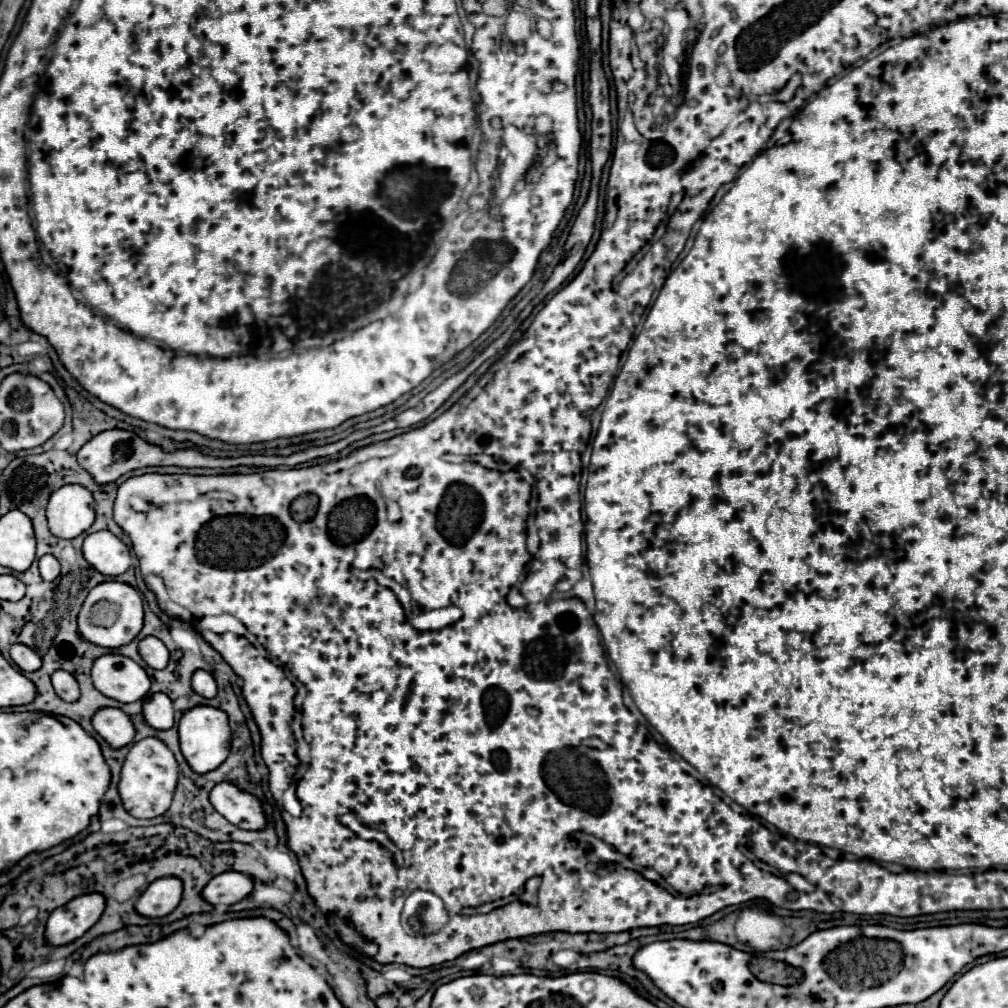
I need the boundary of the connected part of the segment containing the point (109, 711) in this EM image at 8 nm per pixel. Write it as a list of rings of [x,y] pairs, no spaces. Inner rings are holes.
[[[101,708],[93,716],[93,728],[115,750],[131,744],[135,736],[135,728],[129,716],[125,716],[125,712],[117,708]]]

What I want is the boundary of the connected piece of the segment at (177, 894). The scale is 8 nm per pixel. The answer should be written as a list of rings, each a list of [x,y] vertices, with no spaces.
[[[161,878],[147,886],[147,890],[135,902],[137,914],[145,918],[161,918],[173,912],[181,900],[183,884],[177,878]]]

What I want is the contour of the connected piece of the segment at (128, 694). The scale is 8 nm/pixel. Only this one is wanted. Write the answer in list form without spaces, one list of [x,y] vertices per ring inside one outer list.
[[[105,654],[97,658],[91,668],[91,678],[93,686],[101,694],[123,704],[145,698],[151,686],[149,676],[139,664],[117,654]]]

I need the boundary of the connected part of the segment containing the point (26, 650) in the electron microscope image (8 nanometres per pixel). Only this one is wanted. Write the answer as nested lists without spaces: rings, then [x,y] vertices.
[[[13,644],[11,646],[11,658],[23,672],[35,672],[41,668],[41,658],[35,654],[33,648],[25,644]]]

